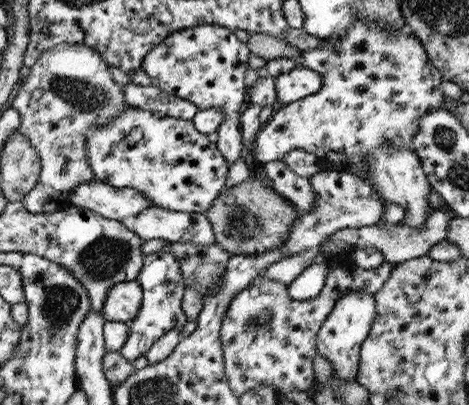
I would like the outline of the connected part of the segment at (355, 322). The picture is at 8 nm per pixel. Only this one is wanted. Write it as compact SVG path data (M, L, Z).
M349 290L337 301L327 319L321 324L316 335L318 352L327 357L335 370L335 378L347 381L356 380L359 371L360 347L368 336L375 321L377 306L374 295Z

